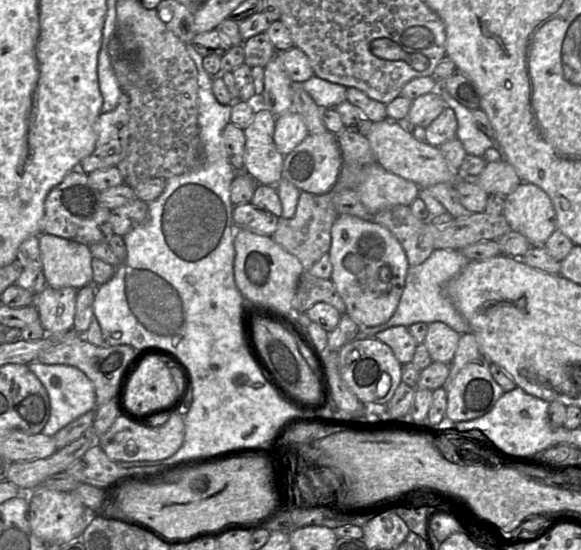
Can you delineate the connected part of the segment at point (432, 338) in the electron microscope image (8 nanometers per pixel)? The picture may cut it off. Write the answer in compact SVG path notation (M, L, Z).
M443 322L430 323L423 344L432 361L450 364L457 351L460 335Z

